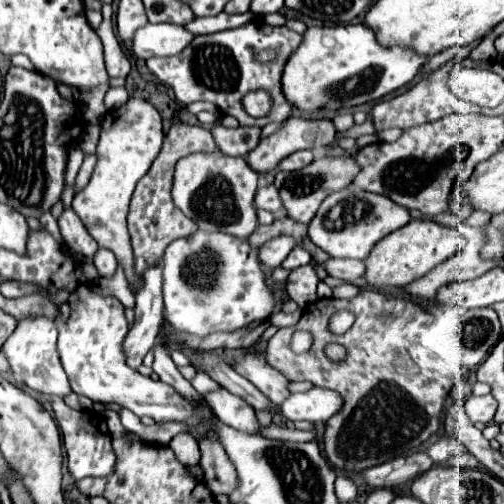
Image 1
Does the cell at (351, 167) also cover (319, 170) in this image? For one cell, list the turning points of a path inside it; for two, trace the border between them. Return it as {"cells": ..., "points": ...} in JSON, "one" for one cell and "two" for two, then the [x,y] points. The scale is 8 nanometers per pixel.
{"cells":"one","points":[[335,169]]}

